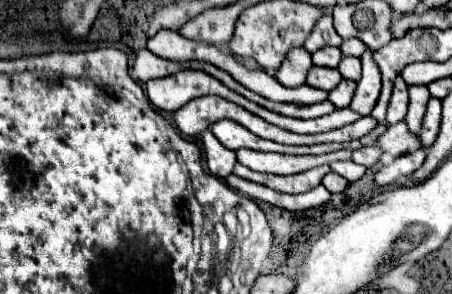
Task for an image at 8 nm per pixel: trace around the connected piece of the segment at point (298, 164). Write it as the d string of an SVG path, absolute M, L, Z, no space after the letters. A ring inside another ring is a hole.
M241 148L237 150L237 160L257 172L271 172L271 174L299 174L321 164L331 164L335 160L349 160L351 150L337 150L331 154L321 156L285 156L285 154L269 154L269 152L255 152Z

